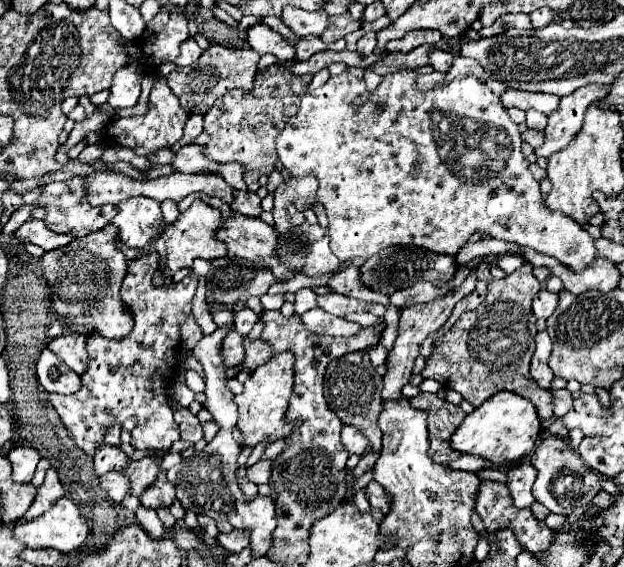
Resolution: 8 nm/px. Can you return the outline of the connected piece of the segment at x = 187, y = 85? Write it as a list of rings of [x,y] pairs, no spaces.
[[[212,45],[202,53],[202,57],[190,67],[177,67],[168,75],[170,89],[178,95],[182,107],[192,113],[206,113],[216,99],[226,95],[230,89],[252,89],[252,81],[256,75],[260,55],[252,49],[226,49],[222,45]]]

